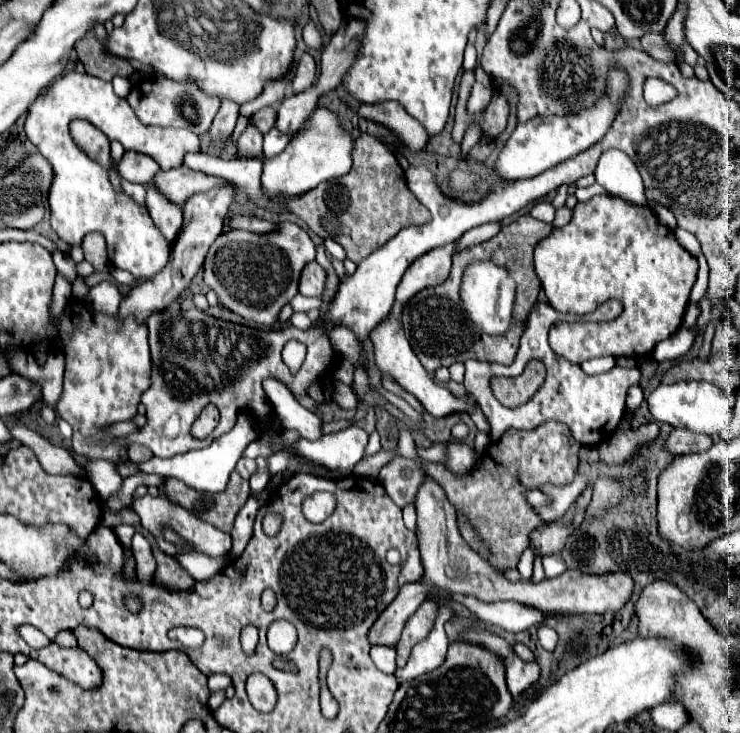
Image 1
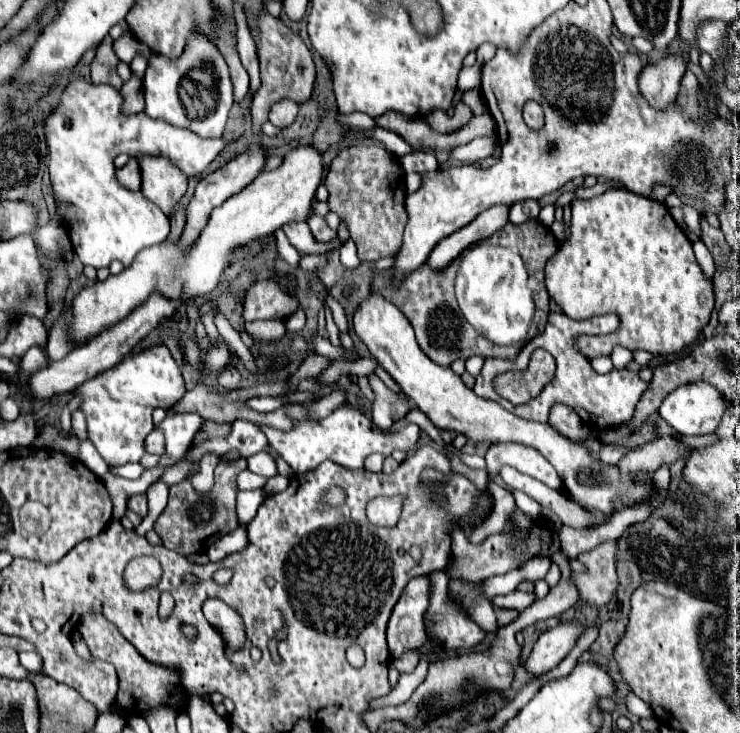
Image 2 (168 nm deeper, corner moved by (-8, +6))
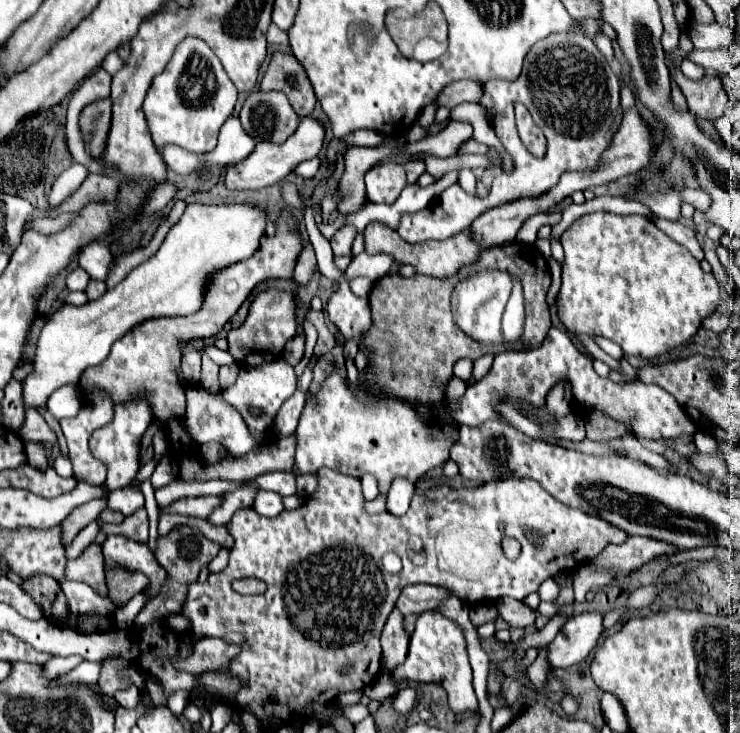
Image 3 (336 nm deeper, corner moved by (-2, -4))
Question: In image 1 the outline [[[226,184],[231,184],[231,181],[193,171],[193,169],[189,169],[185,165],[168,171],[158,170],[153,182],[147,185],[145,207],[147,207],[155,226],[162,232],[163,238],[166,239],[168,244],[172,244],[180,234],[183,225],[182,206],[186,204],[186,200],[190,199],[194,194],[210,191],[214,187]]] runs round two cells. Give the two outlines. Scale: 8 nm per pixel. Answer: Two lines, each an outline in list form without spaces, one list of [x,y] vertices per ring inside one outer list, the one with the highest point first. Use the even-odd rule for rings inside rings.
[[[185,165],[168,171],[158,170],[153,182],[167,199],[180,206],[184,206],[186,200],[194,194],[210,191],[217,186],[231,184],[231,181],[227,179],[193,171]]]
[[[151,182],[147,185],[145,207],[155,226],[162,232],[163,238],[168,244],[172,244],[183,225],[182,206],[167,199],[154,182]]]

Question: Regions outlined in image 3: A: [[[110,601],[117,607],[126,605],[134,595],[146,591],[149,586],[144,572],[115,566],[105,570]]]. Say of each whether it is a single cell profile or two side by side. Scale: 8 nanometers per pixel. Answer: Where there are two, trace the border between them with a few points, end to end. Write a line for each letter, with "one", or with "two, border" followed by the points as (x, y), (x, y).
A: one

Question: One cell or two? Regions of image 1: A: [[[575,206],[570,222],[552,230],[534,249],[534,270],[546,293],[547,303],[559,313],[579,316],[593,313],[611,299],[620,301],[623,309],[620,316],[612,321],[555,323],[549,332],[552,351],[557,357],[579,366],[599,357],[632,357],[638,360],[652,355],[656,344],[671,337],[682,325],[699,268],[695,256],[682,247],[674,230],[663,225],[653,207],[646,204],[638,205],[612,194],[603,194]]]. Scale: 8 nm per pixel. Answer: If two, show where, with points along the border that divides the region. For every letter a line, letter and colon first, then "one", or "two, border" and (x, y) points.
A: one

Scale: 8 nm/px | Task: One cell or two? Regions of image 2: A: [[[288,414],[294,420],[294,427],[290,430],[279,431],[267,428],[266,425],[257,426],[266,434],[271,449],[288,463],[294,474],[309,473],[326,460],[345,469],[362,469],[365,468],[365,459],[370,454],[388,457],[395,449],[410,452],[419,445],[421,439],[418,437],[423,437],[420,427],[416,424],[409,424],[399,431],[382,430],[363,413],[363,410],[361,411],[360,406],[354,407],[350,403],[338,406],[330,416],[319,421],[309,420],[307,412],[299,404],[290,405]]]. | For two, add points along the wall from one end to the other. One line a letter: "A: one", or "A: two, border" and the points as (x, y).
A: one

